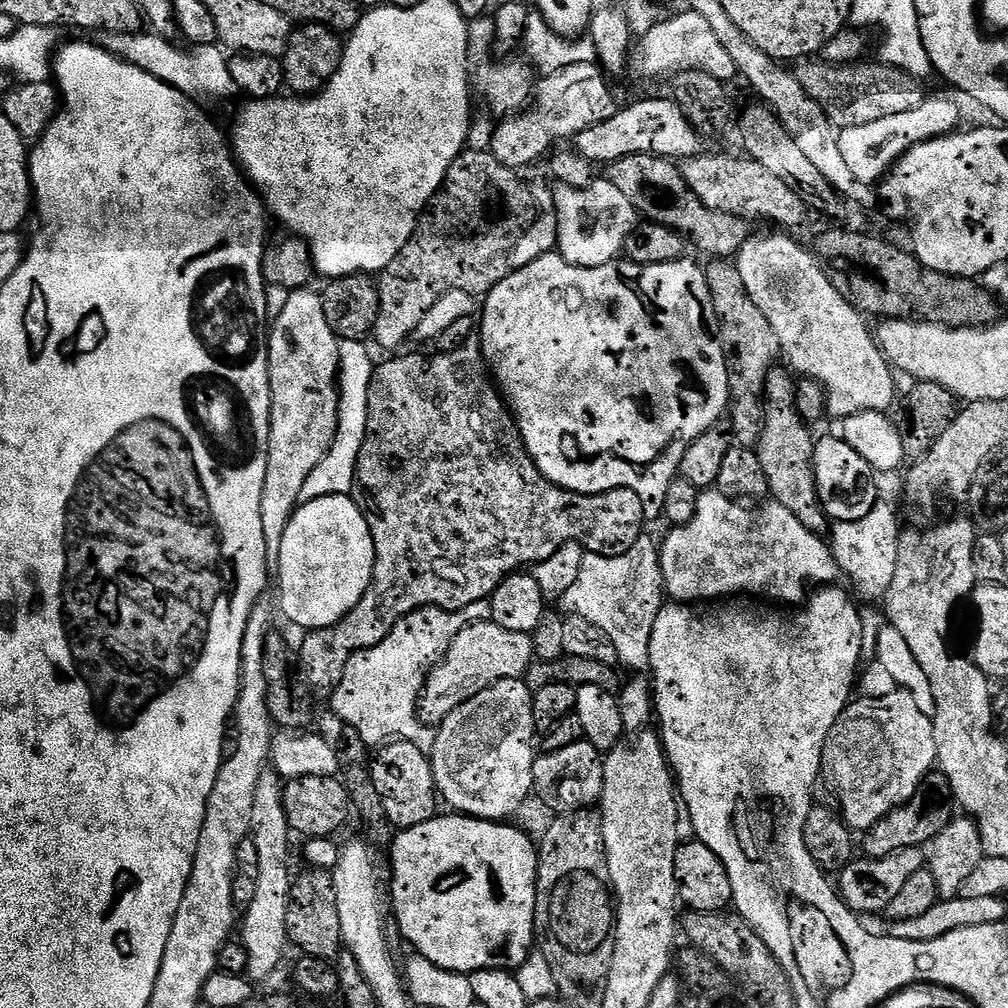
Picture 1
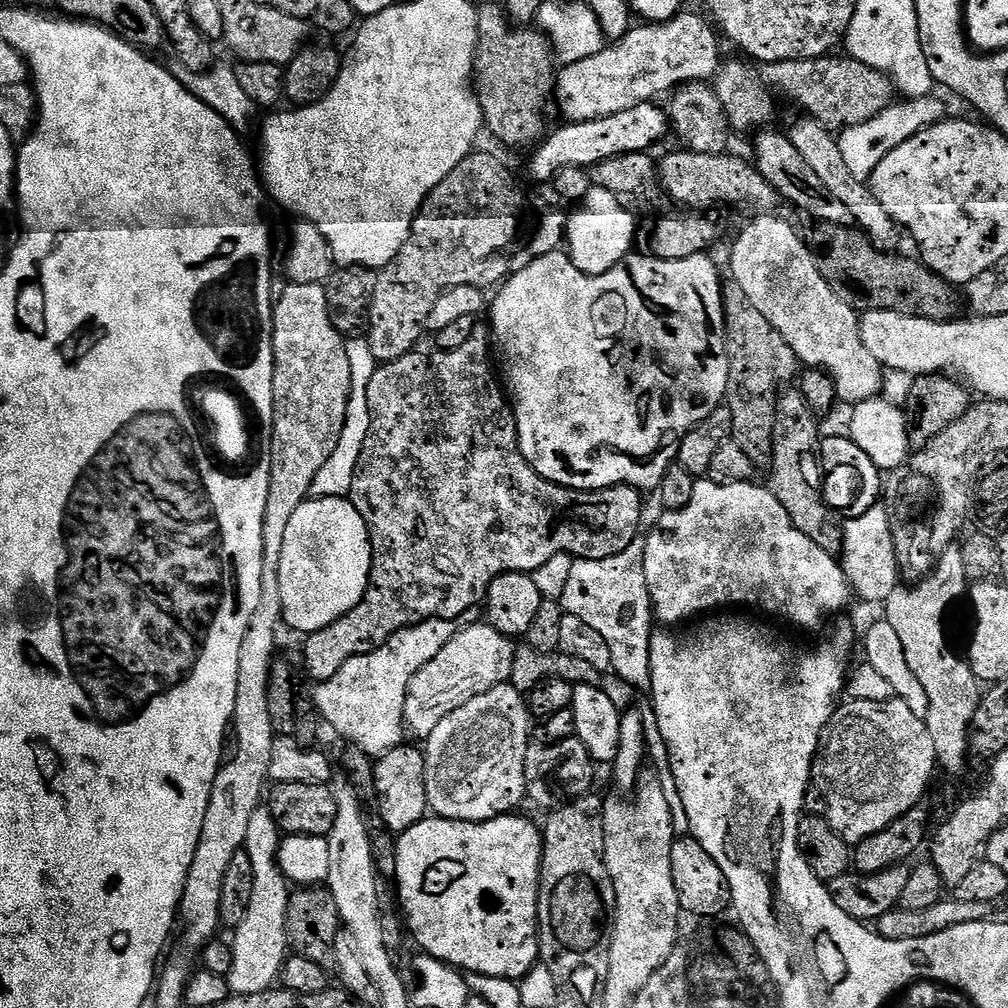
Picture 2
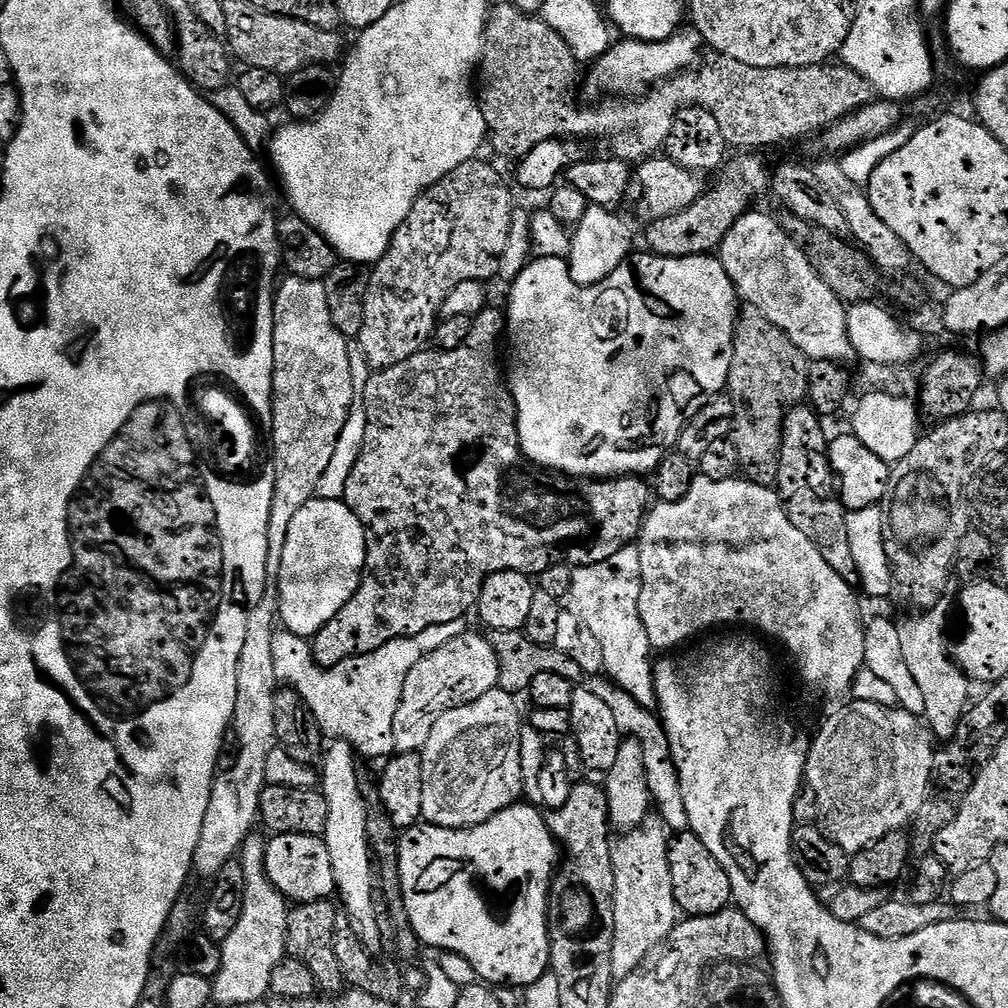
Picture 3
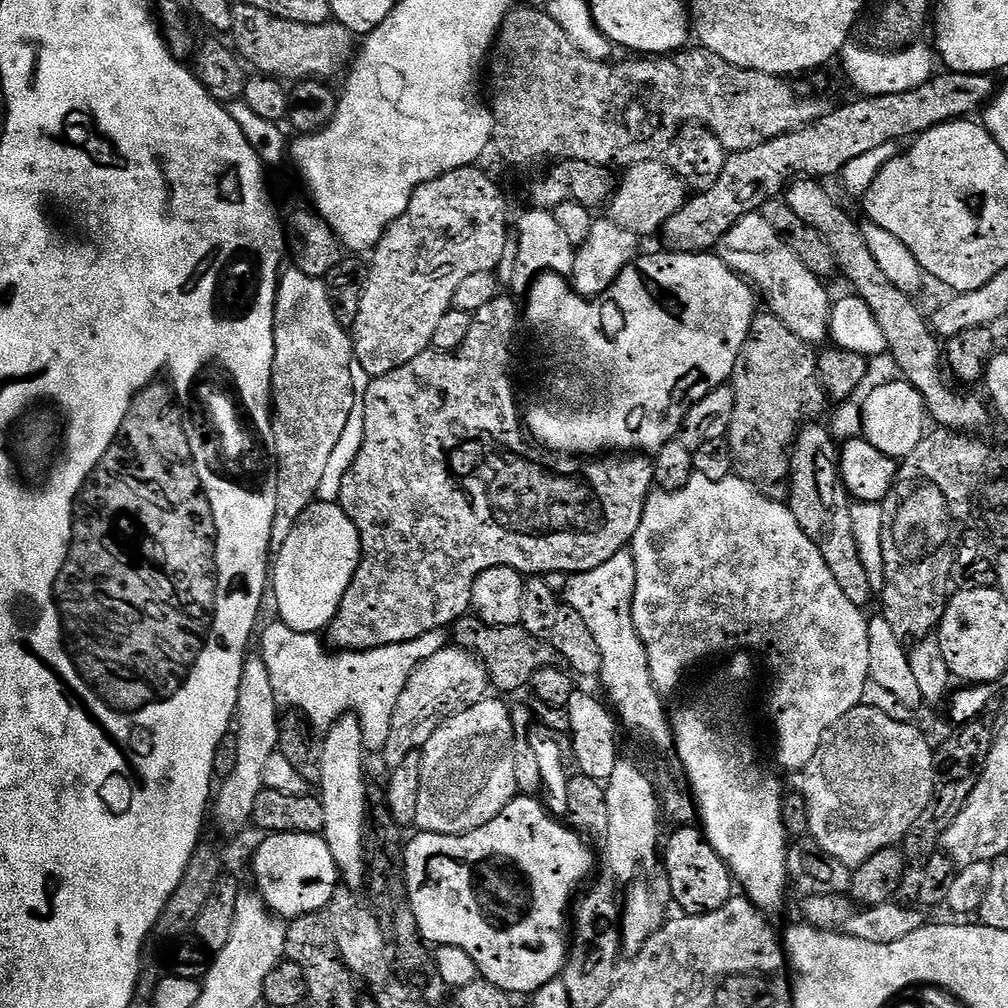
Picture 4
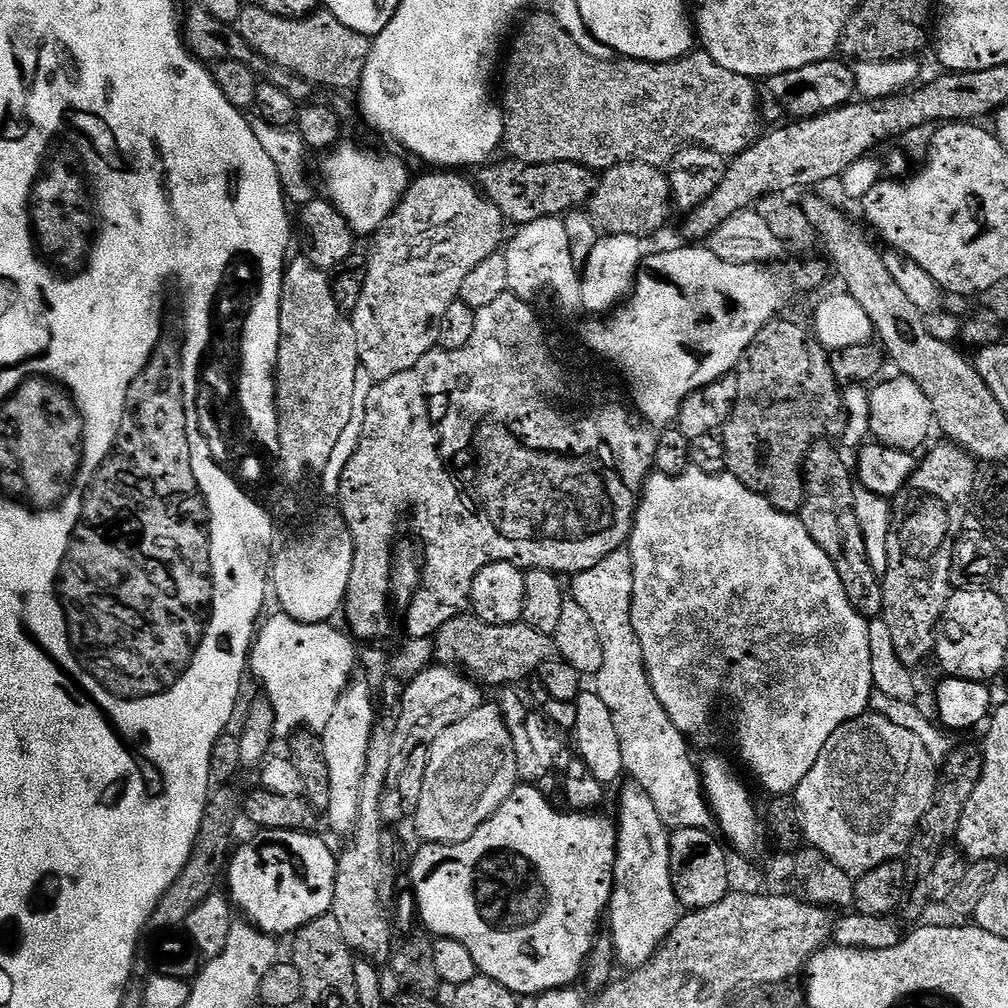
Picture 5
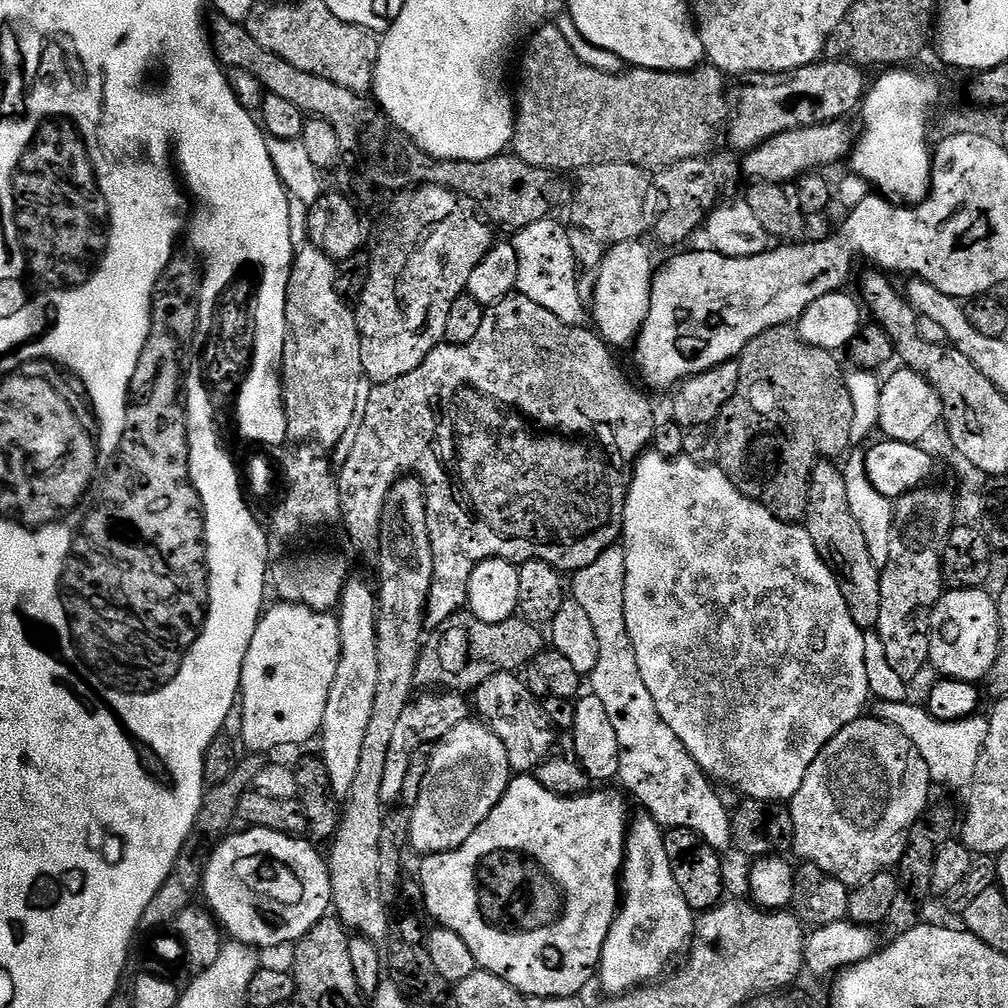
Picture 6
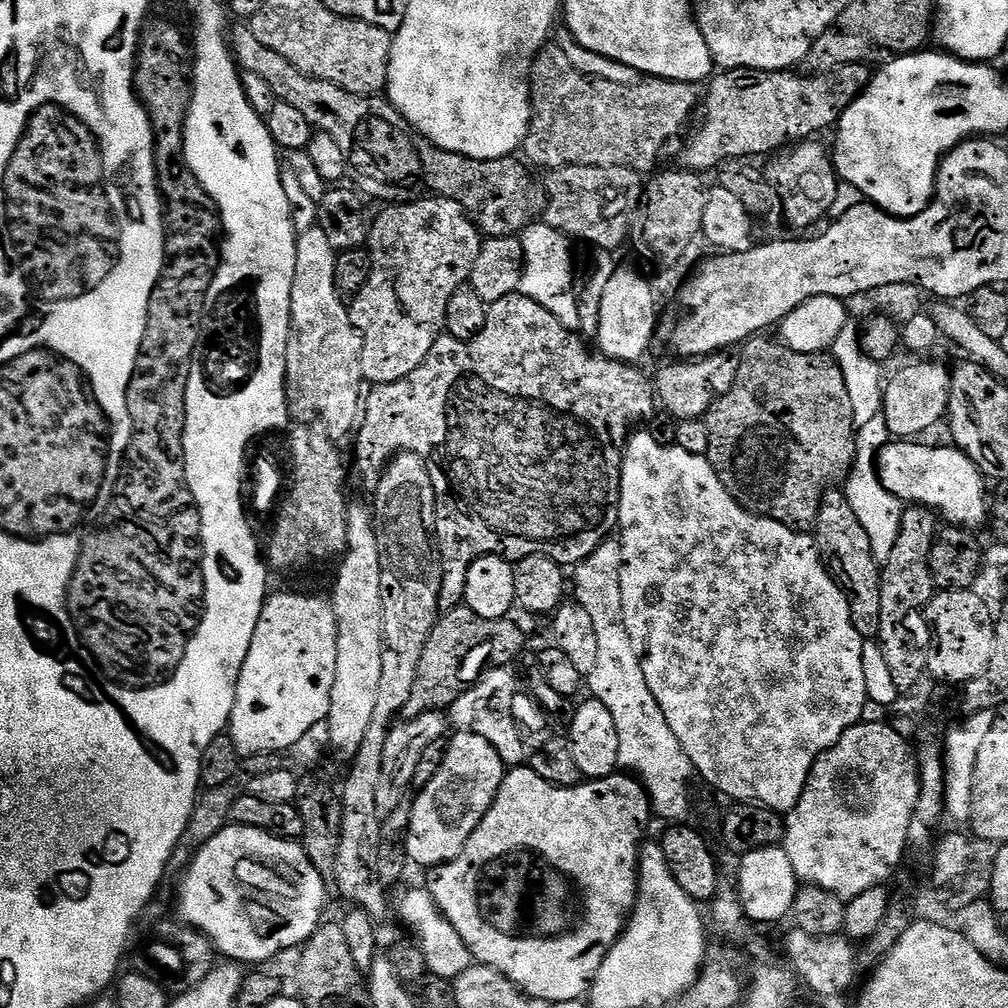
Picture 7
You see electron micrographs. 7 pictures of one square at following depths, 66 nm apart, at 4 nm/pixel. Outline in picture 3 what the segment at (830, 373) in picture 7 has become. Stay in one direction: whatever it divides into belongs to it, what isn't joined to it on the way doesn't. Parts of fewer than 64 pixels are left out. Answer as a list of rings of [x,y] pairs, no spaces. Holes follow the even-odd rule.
[[[751,306],[745,307],[739,313],[736,326],[736,337],[734,338],[734,358],[728,375],[728,387],[726,394],[734,402],[734,422],[730,439],[734,450],[738,450],[738,458],[743,475],[755,484],[775,485],[780,455],[782,454],[782,432],[784,430],[784,419],[791,408],[797,408],[799,404],[805,403],[808,398],[808,366],[809,359],[794,342],[762,310]]]

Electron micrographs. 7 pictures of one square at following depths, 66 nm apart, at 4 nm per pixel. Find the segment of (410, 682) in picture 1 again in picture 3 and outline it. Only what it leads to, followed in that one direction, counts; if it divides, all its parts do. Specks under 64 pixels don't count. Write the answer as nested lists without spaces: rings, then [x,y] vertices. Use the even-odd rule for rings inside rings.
[[[467,619],[446,622],[442,626],[430,626],[422,630],[422,634],[413,636],[400,636],[396,640],[386,642],[378,650],[374,650],[365,656],[355,656],[346,662],[338,662],[338,666],[333,668],[319,668],[312,660],[311,643],[303,636],[296,636],[287,630],[276,632],[274,638],[274,670],[276,679],[281,685],[292,688],[310,706],[310,710],[316,719],[316,725],[320,727],[321,733],[325,737],[345,740],[351,744],[352,748],[361,757],[369,756],[370,759],[376,760],[379,756],[388,758],[394,752],[394,714],[398,710],[398,702],[402,698],[402,686],[406,686],[406,674],[426,658],[438,646],[453,640],[455,636],[461,636],[464,632],[469,631],[470,624]]]

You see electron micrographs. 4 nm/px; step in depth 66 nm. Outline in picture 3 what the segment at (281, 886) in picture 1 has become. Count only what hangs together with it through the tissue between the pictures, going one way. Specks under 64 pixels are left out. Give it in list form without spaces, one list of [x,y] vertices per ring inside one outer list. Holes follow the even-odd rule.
[[[253,834],[246,837],[239,850],[242,874],[246,874],[246,894],[242,902],[242,918],[238,918],[234,934],[222,942],[221,969],[212,985],[215,1003],[239,1006],[242,1002],[265,999],[270,992],[271,974],[286,957],[290,904],[266,874],[267,849],[265,837]]]

